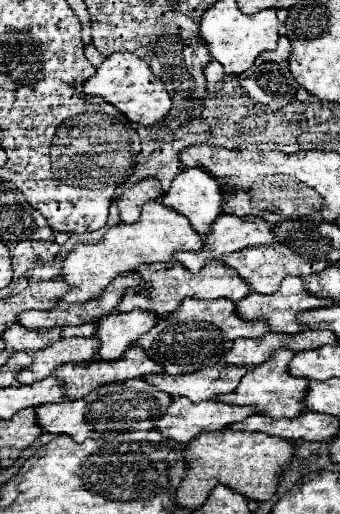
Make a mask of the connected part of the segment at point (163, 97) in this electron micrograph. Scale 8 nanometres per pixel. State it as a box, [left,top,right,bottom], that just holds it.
[83,51,171,125]

